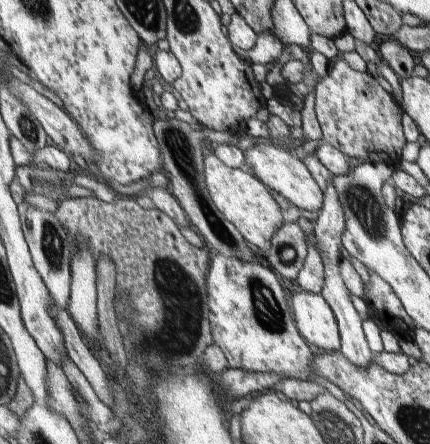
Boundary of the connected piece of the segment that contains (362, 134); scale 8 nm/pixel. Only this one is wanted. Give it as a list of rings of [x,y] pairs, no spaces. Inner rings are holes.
[[[340,57],[331,62],[327,76],[316,84],[315,113],[324,142],[341,150],[342,154],[355,157],[360,162],[385,162],[390,166],[396,166],[402,159],[402,150],[407,144],[402,108],[375,77],[353,70]]]

